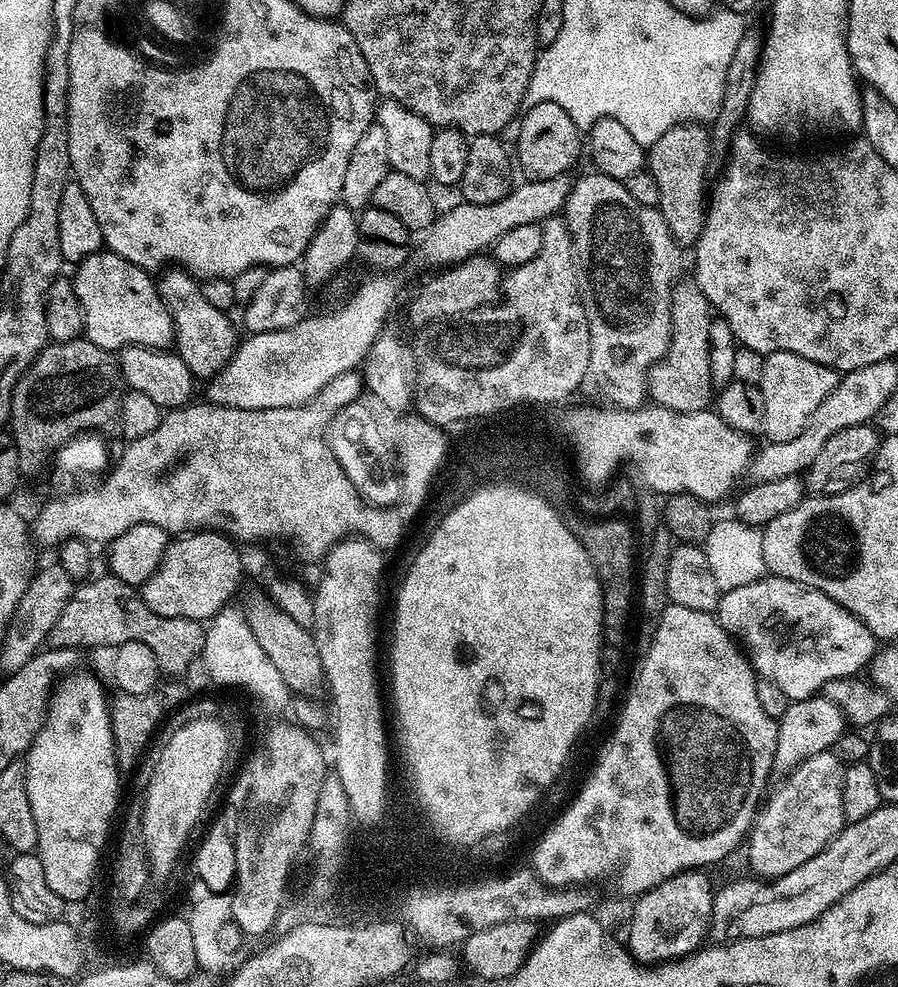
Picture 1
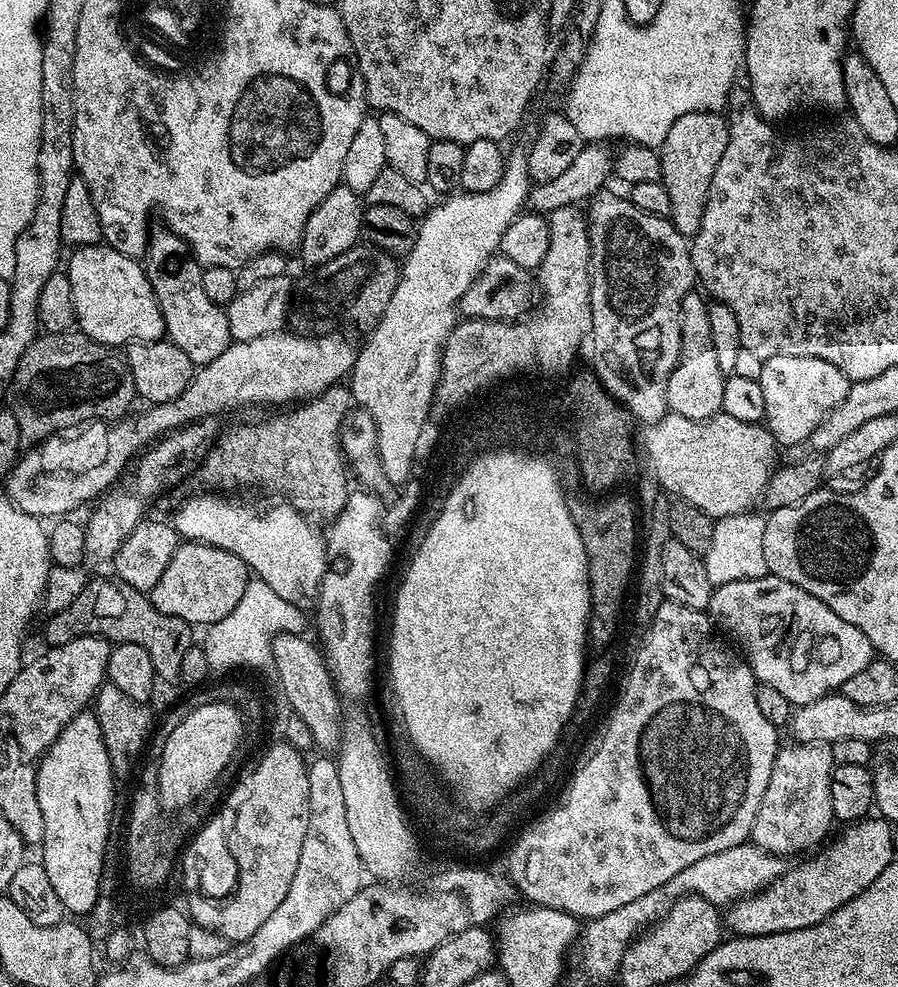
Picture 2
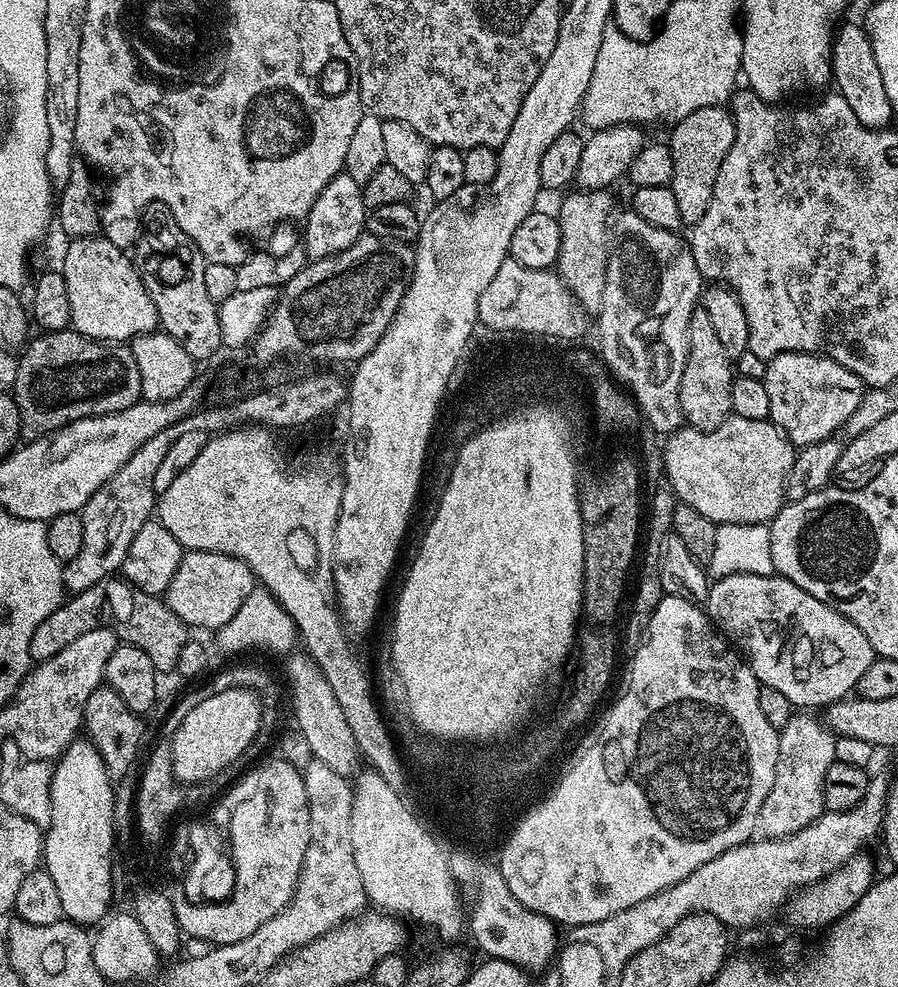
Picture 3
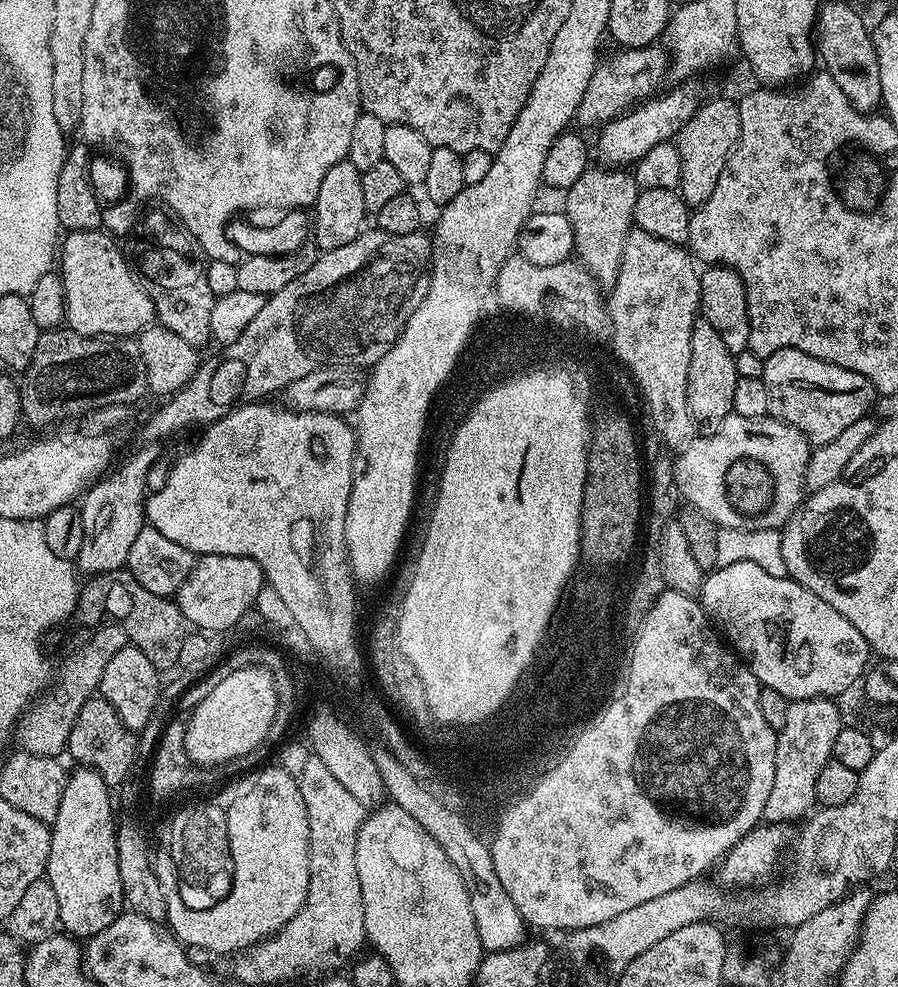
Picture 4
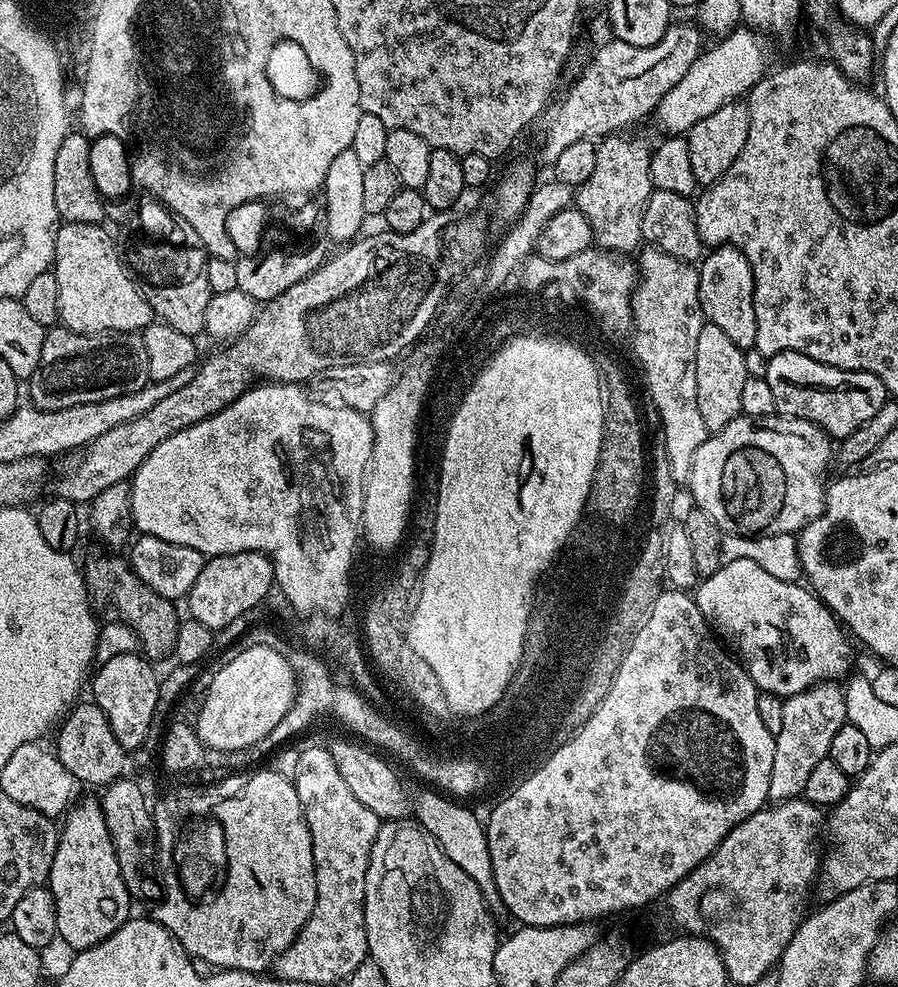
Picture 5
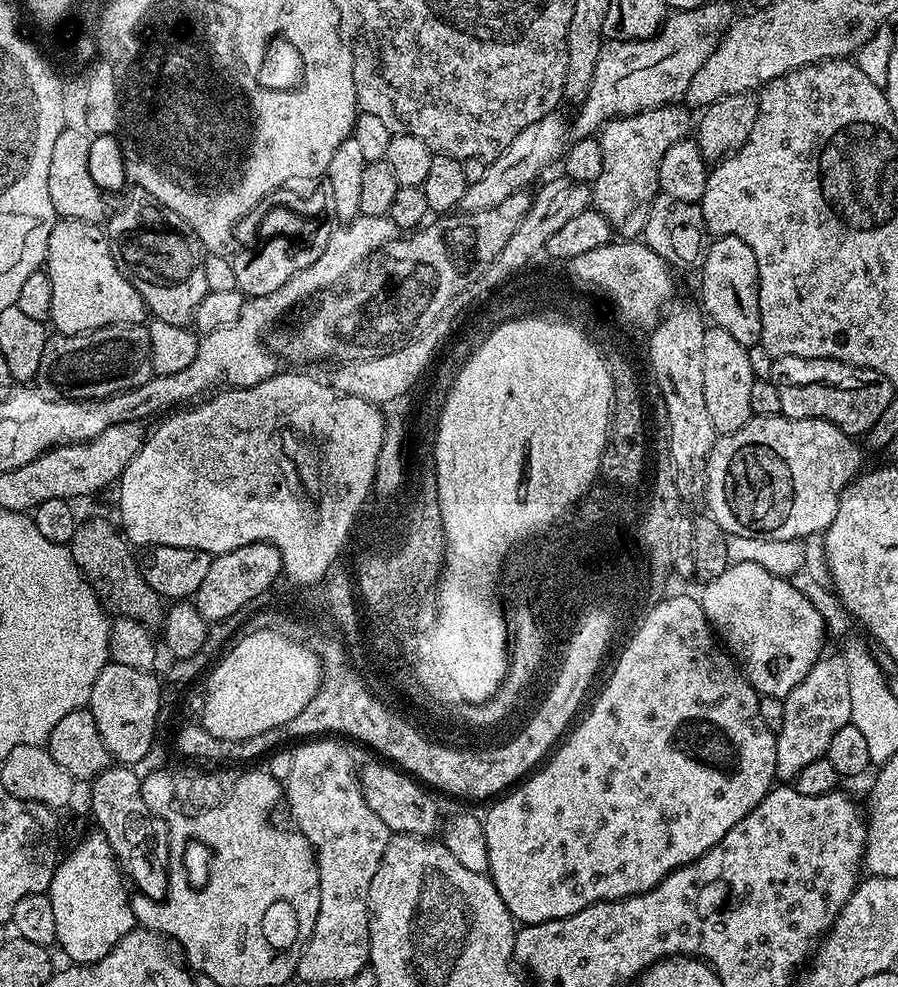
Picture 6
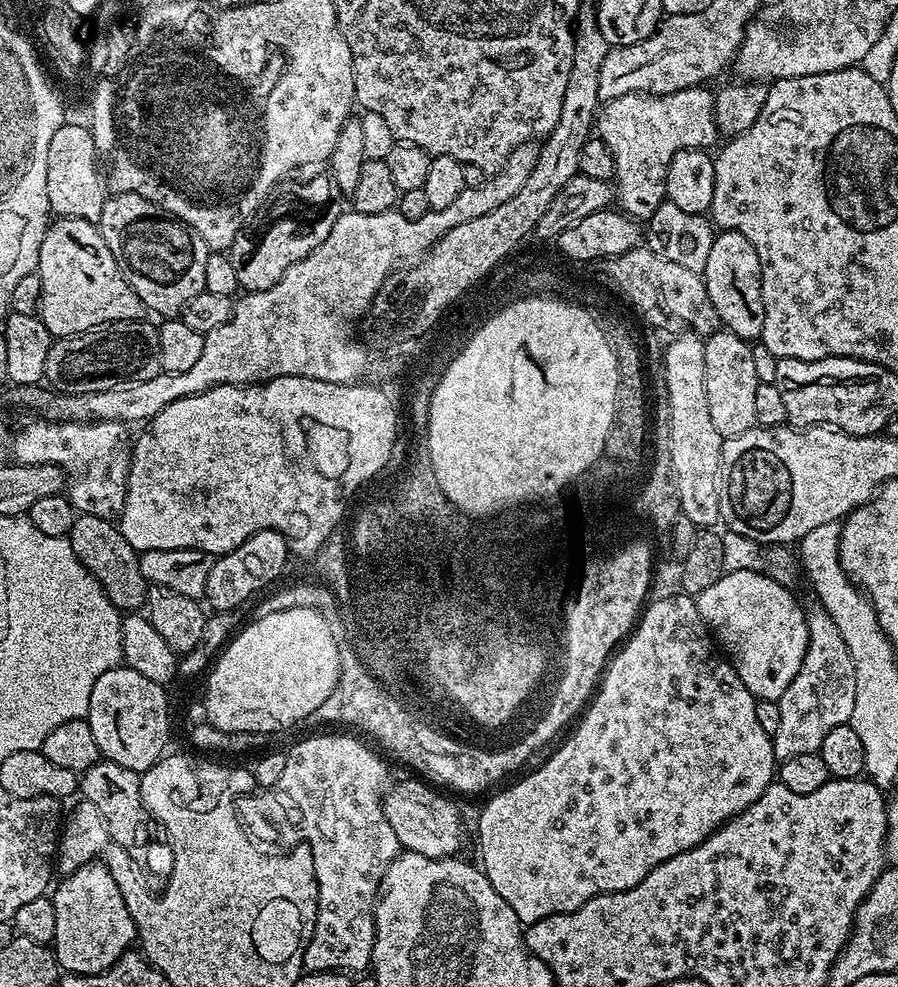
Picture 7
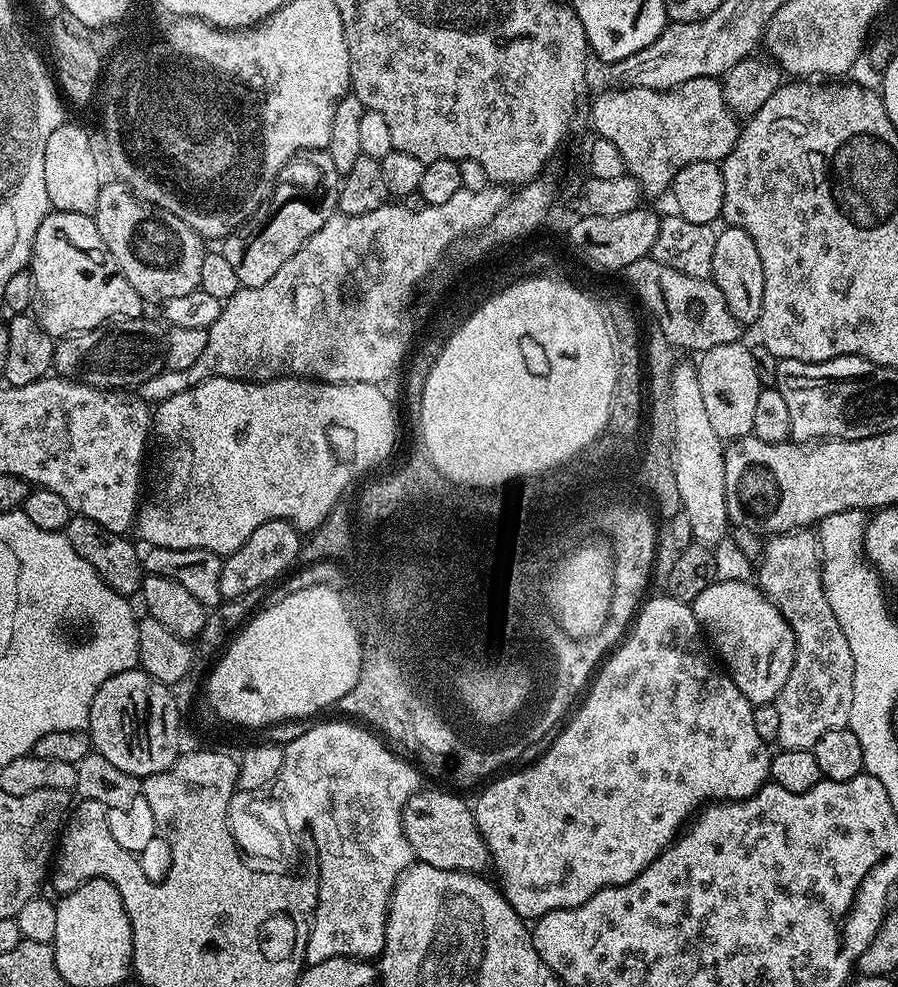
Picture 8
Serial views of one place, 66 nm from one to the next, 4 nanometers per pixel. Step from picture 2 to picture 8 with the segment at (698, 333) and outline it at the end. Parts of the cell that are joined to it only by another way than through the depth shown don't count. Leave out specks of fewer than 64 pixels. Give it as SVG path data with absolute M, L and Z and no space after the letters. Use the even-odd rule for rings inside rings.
M735 340L724 346L714 346L714 350L706 350L699 360L695 365L698 383L702 386L702 399L706 414L710 414L710 426L714 426L714 434L718 434L718 438L725 442L752 435L754 410L758 407L761 390L752 348Z

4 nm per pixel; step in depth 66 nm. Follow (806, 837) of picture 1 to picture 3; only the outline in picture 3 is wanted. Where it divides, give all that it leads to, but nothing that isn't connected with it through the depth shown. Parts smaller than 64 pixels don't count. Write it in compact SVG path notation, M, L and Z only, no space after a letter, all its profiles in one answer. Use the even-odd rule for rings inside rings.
M794 714L784 728L779 729L778 766L774 770L774 786L762 802L758 828L765 837L792 836L798 830L810 826L824 815L824 783L826 770L836 760L834 742L836 736L812 714Z

